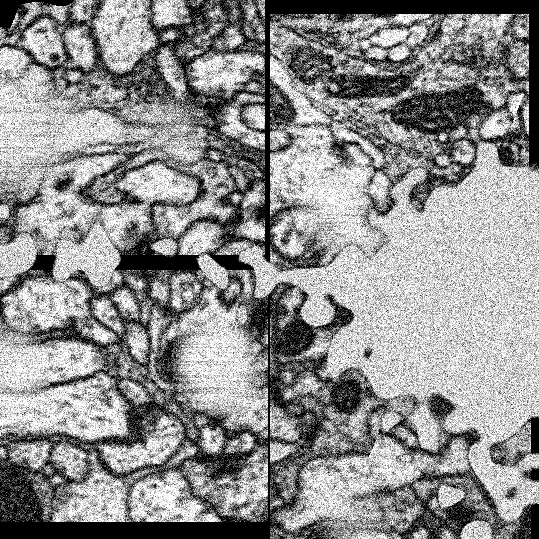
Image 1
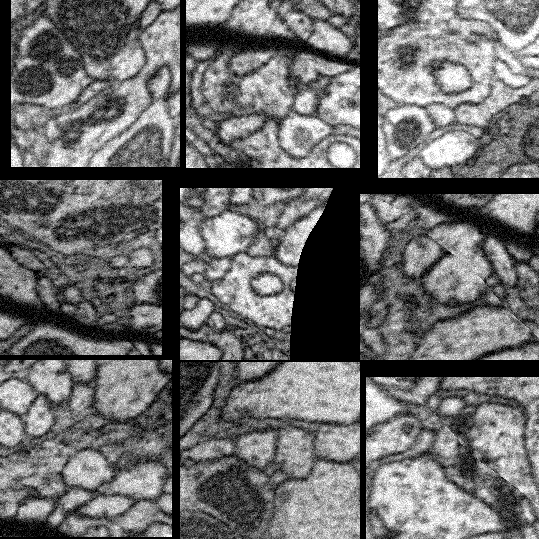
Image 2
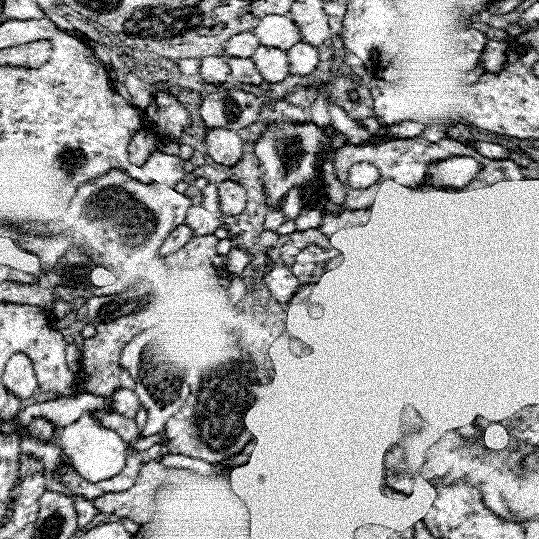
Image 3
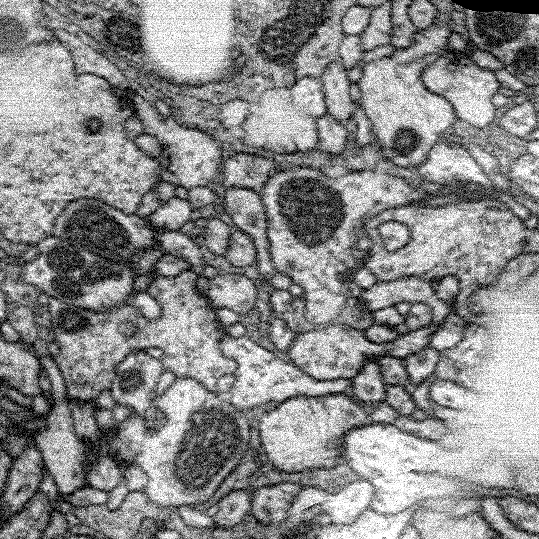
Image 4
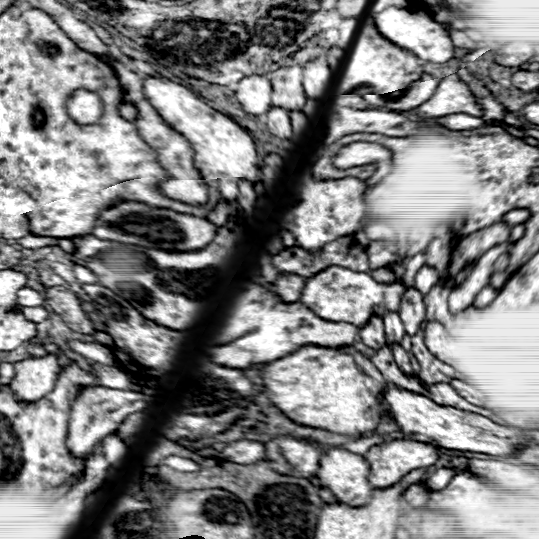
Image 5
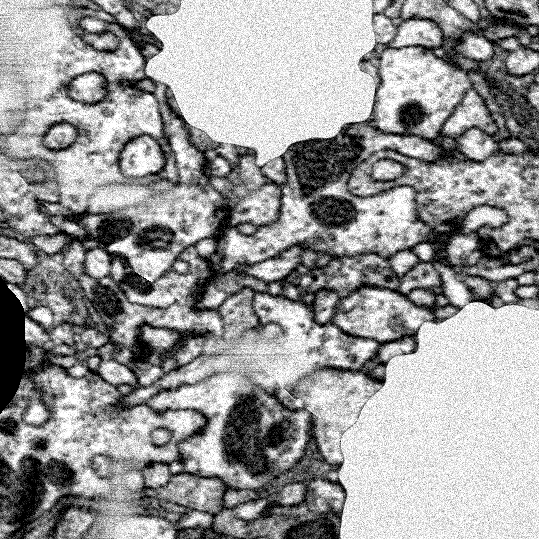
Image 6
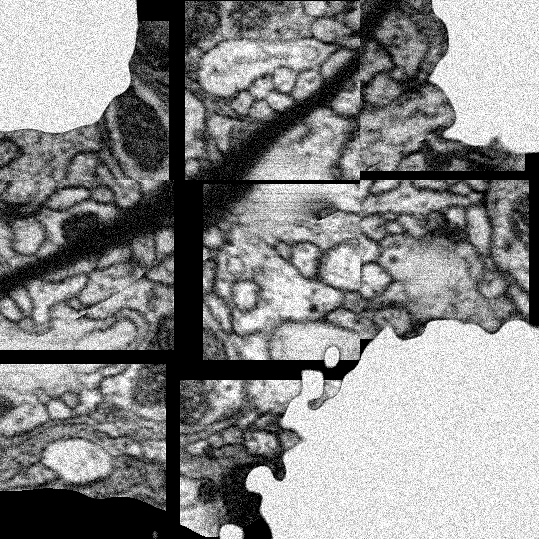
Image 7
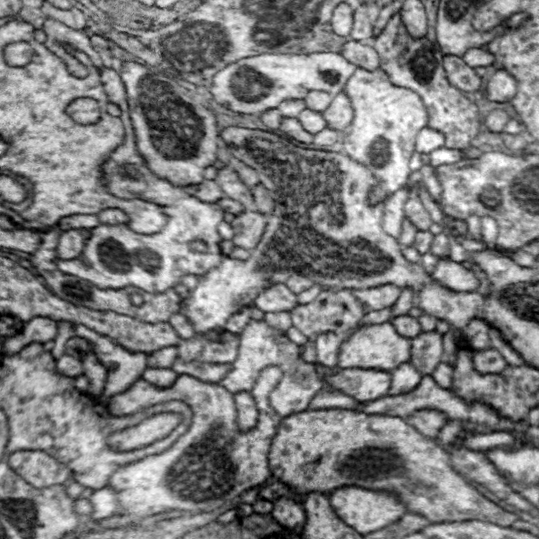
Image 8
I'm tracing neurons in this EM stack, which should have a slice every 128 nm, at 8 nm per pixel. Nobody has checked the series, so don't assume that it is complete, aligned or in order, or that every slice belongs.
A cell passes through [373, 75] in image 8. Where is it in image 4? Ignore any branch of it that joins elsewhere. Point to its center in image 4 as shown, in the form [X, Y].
[406, 115]

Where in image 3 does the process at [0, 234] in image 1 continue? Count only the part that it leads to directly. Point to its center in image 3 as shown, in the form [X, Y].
[289, 253]

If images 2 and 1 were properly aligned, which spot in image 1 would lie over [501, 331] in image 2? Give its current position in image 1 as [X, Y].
[81, 370]

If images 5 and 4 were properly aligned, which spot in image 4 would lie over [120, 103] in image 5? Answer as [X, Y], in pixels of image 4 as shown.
[123, 125]

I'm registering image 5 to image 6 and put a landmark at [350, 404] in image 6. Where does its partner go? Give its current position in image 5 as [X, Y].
[339, 395]

